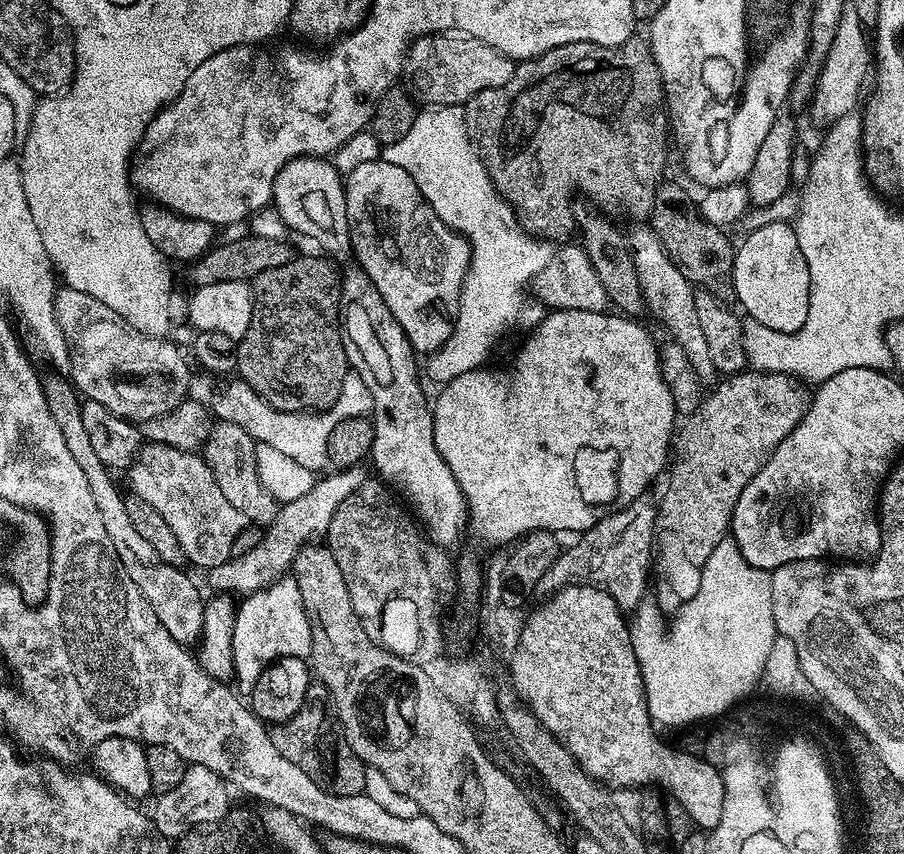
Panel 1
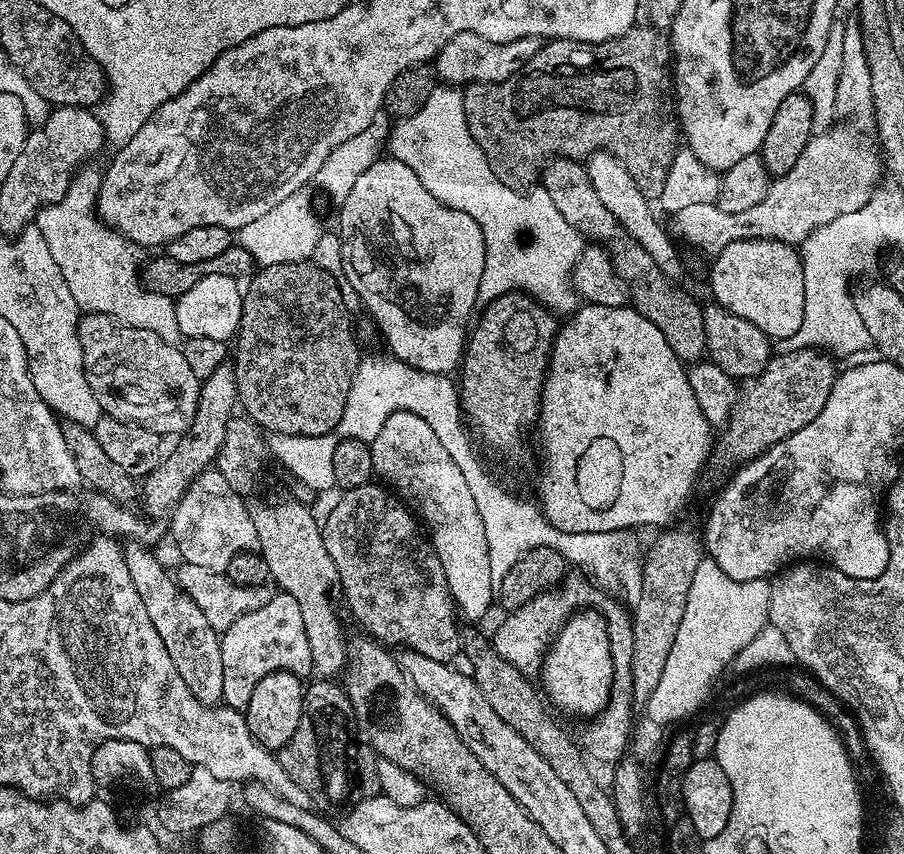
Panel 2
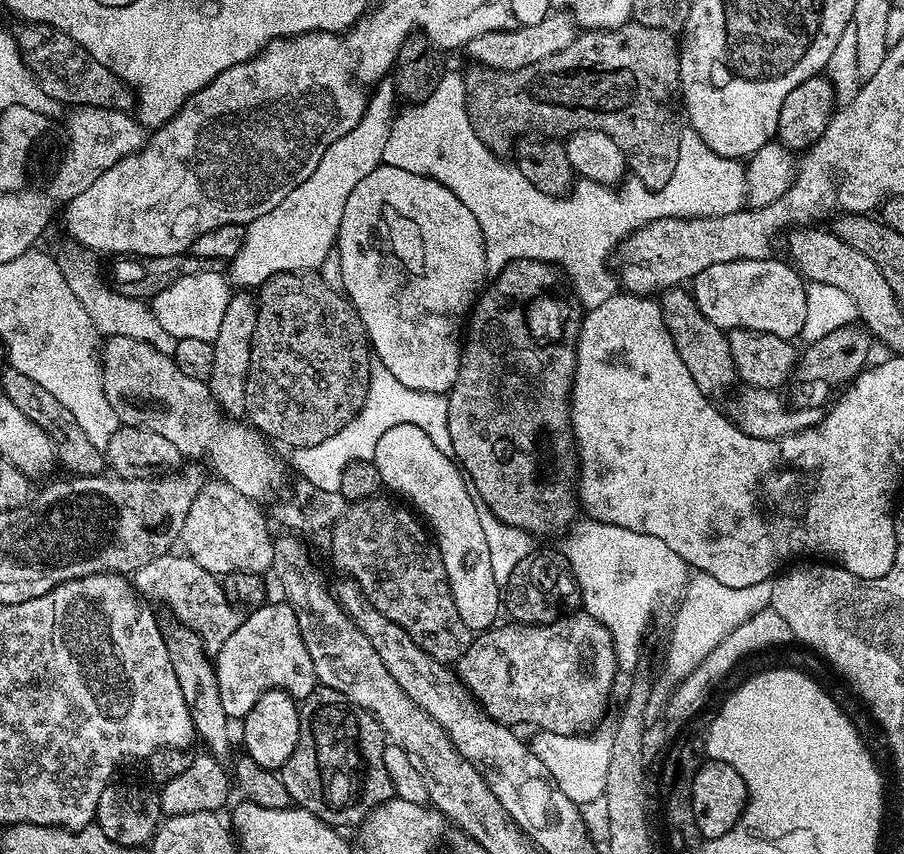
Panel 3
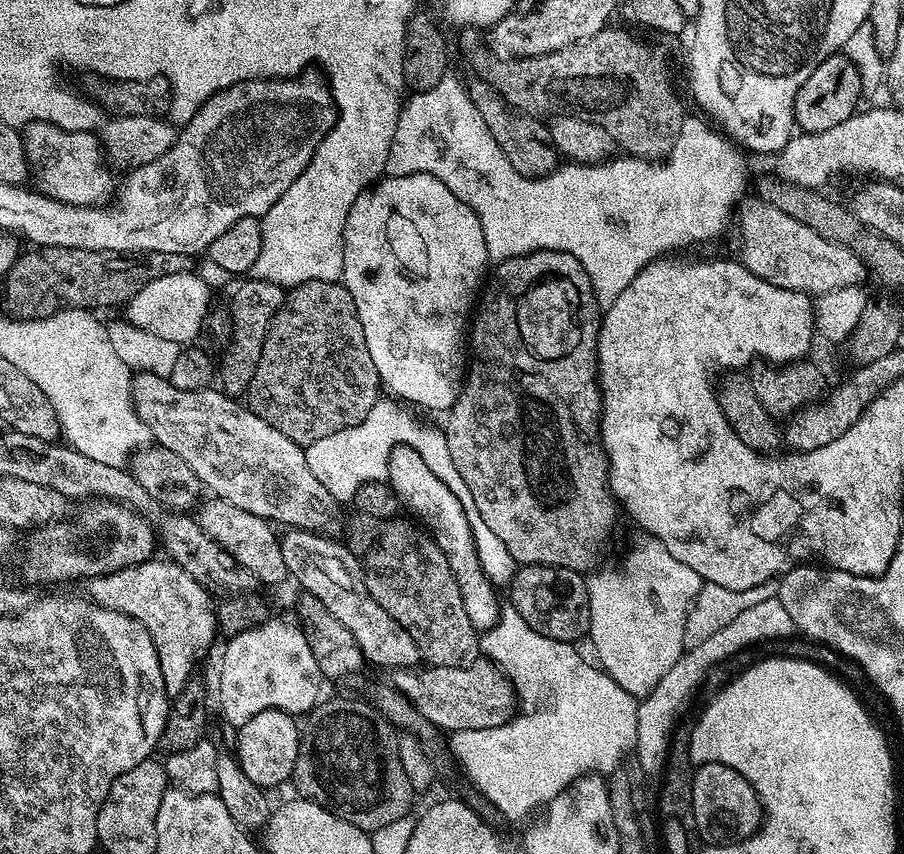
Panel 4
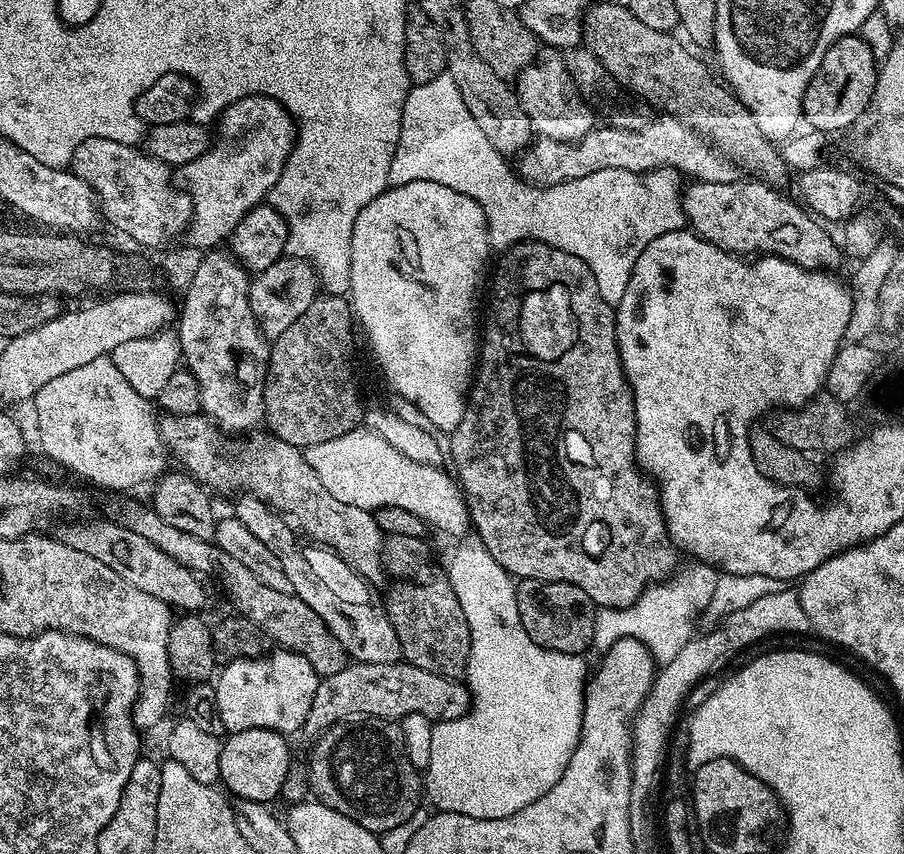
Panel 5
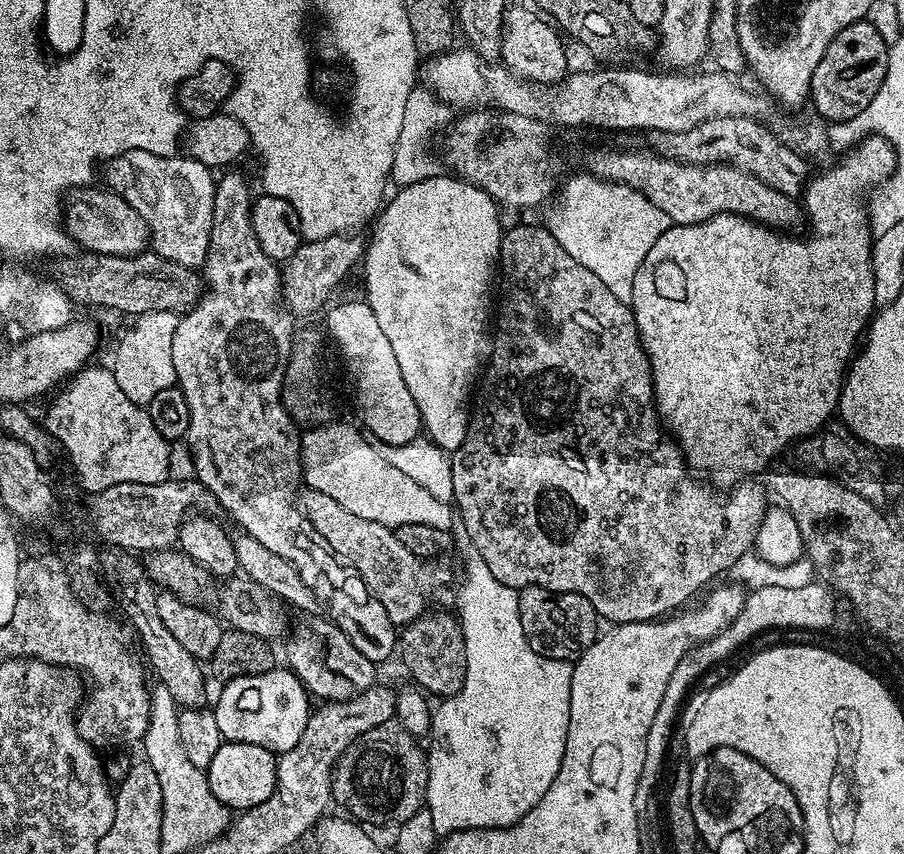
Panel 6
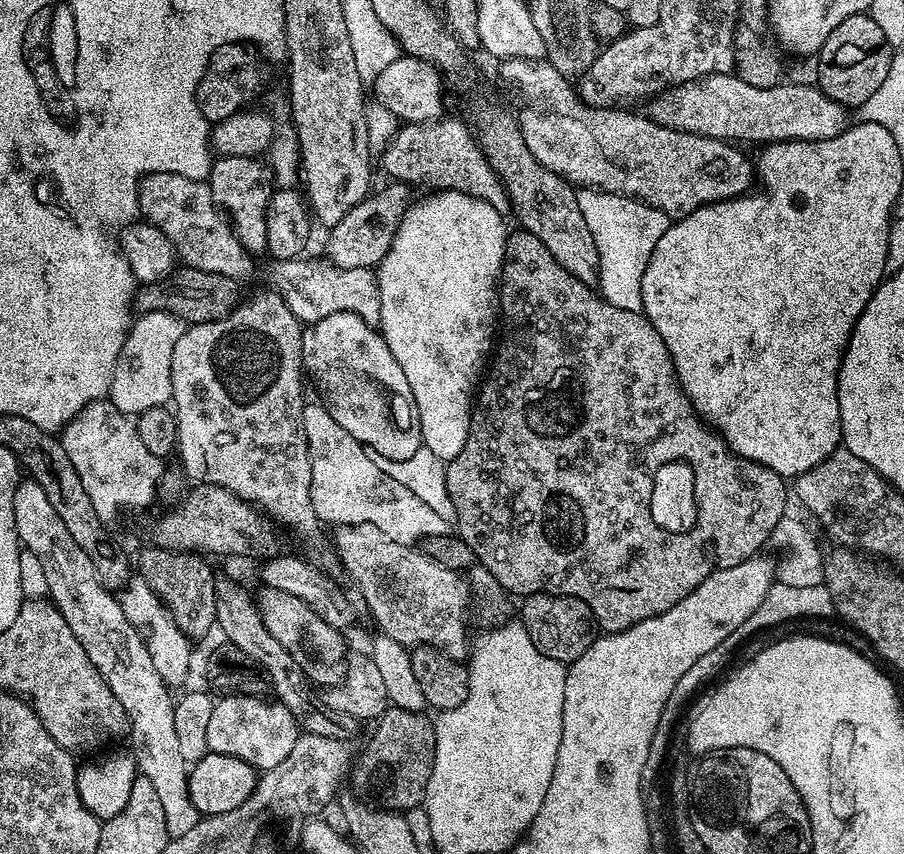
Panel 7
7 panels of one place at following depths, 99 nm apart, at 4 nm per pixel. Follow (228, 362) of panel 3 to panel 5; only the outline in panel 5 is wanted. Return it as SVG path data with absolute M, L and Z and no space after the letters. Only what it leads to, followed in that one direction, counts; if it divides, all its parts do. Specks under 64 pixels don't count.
M285 254L278 262L274 262L274 266L266 266L266 270L251 277L248 287L250 310L265 336L275 338L290 330L290 326L294 326L294 322L298 322L298 318L310 310L321 288L316 269L308 261Z

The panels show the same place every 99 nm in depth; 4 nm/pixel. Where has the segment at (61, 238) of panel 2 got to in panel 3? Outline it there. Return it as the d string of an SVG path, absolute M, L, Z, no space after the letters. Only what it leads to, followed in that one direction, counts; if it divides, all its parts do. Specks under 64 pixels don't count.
M75 242L69 245L64 257L59 257L58 263L70 290L74 290L74 298L78 298L78 302L82 302L82 310L90 314L90 322L95 326L97 333L104 338L121 336L145 340L159 352L171 354L176 348L176 340L170 334L166 334L166 330L162 330L162 325L158 323L158 318L154 318L151 307L143 300L124 296L116 291L105 277L103 280L100 277L100 268L96 265L97 257L89 249L81 248Z

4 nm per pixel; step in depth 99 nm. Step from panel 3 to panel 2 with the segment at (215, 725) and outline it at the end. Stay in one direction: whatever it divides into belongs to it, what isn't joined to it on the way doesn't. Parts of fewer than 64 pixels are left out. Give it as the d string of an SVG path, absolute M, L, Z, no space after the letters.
M140 542L123 545L126 570L130 570L134 590L138 590L138 598L142 598L142 606L146 606L150 622L154 622L154 630L158 630L158 638L162 638L166 654L170 654L170 662L174 662L178 674L182 674L182 682L190 686L190 692L198 702L219 705L224 698L221 633L214 631L210 622L206 622L206 614L202 614L202 610L198 610L198 606L181 590L175 575L164 569L163 562L150 549L136 543Z

